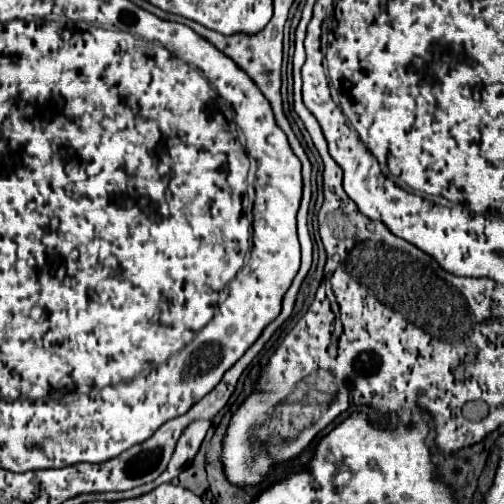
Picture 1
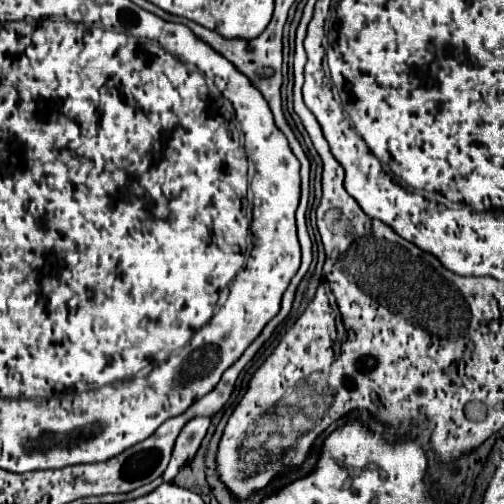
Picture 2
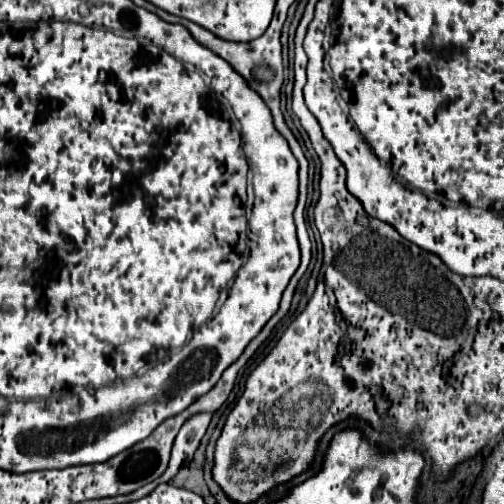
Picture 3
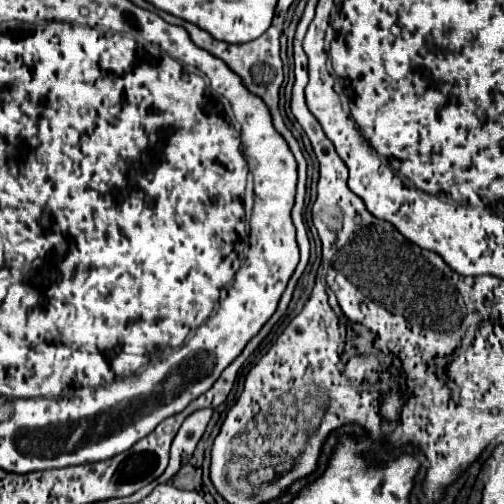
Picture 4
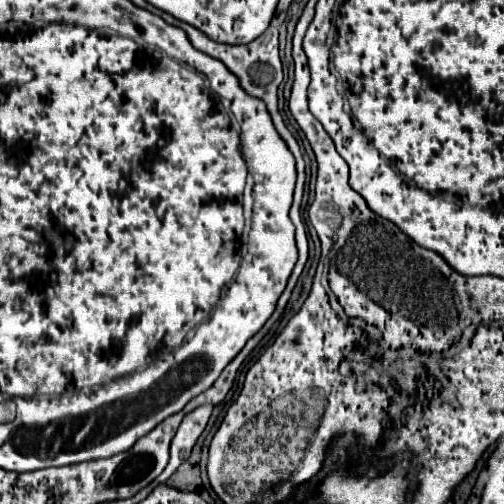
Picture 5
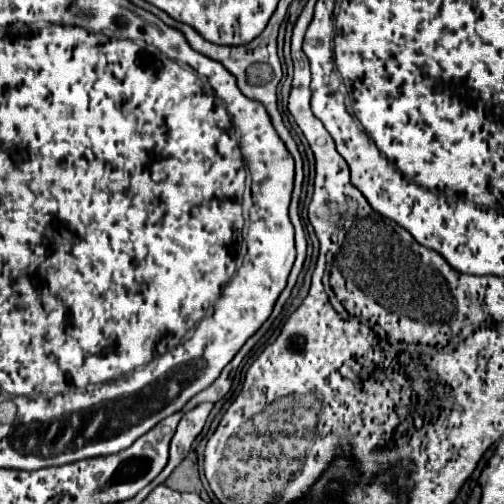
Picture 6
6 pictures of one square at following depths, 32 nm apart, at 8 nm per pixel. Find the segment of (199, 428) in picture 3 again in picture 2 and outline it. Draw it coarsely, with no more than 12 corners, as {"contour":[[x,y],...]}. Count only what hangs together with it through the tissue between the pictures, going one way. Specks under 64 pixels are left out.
{"contour":[[194,418],[182,428],[166,472],[154,482],[126,492],[128,500],[174,480],[194,458],[210,418]]}

